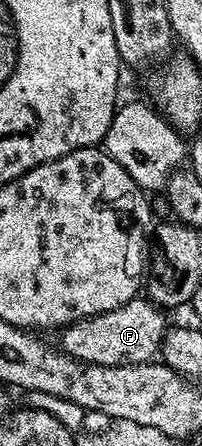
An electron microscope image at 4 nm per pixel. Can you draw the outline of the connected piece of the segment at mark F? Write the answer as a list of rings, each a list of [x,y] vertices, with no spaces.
[[[138,295],[123,303],[123,307],[115,307],[115,311],[103,311],[64,326],[59,333],[59,348],[75,359],[96,365],[142,365],[154,360],[161,352],[167,328],[164,315],[152,301]]]

